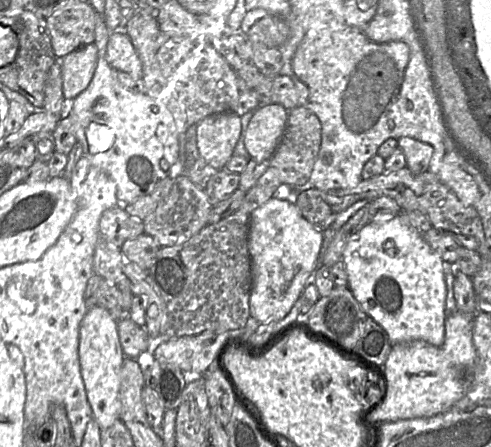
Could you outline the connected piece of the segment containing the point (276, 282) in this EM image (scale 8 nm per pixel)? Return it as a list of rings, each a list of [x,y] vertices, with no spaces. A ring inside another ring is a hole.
[[[274,196],[251,213],[247,242],[252,272],[250,316],[269,323],[288,315],[305,287],[314,284],[322,232],[302,216],[295,204]]]

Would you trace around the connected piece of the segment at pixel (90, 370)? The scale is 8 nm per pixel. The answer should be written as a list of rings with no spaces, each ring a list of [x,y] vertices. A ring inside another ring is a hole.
[[[98,303],[87,306],[79,327],[78,353],[87,400],[92,409],[92,419],[101,429],[110,427],[117,420],[120,420],[119,372],[124,360],[124,351],[119,341],[114,312],[107,310]]]

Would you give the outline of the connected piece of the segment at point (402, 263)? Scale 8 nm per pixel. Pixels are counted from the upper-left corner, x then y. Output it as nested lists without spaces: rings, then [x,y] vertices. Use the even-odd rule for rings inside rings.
[[[405,213],[384,223],[366,224],[346,244],[342,261],[349,289],[366,315],[385,330],[392,346],[413,341],[443,344],[448,315],[444,260],[407,222]]]

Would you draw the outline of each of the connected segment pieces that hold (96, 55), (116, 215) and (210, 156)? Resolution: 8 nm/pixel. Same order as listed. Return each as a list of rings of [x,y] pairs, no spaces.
[[[91,45],[61,62],[65,74],[65,97],[74,101],[91,85],[99,67],[100,50],[96,45]]]
[[[118,205],[102,212],[98,227],[99,237],[119,248],[127,239],[144,232],[143,220],[129,215]]]
[[[233,111],[212,114],[196,125],[200,155],[215,169],[225,167],[241,134],[241,118]]]

